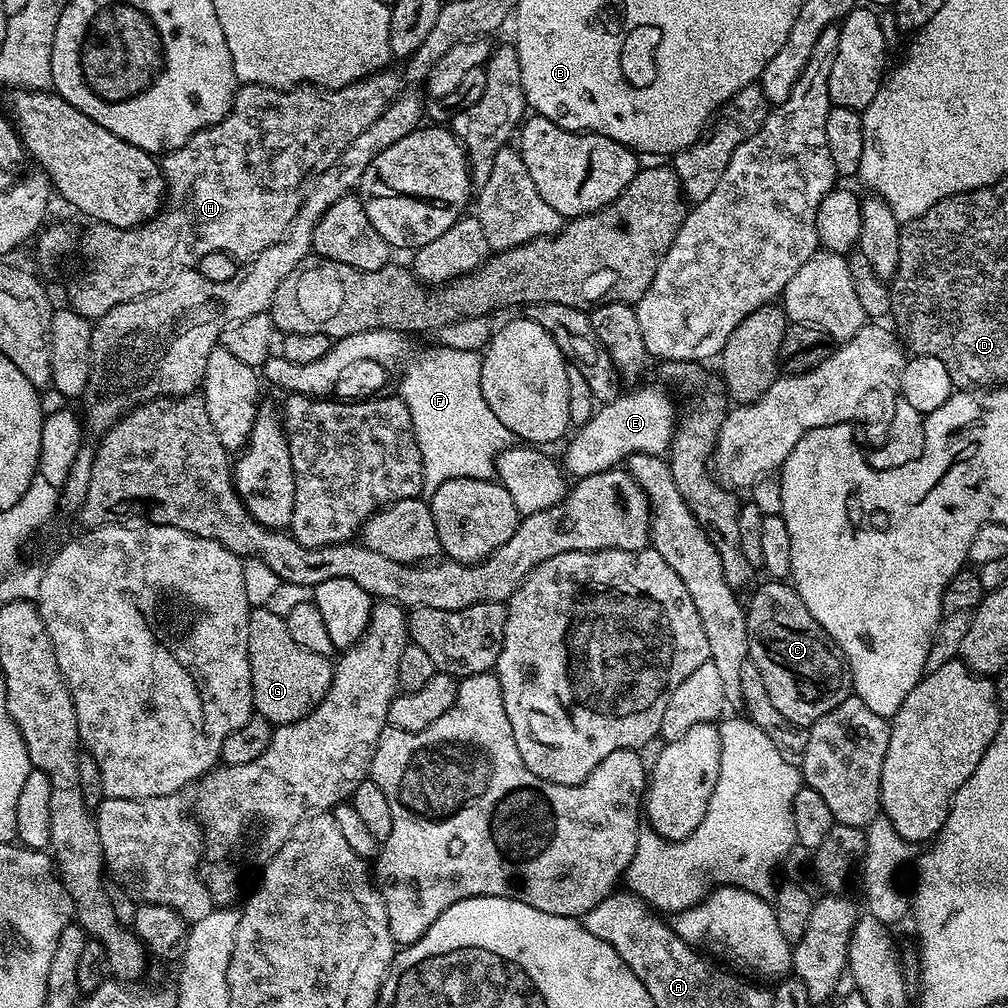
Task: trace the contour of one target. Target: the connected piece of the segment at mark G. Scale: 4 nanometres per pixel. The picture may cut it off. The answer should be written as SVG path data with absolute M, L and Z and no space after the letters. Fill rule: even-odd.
M253 607L250 614L248 657L253 709L259 715L266 716L274 726L300 720L317 708L332 685L333 661L322 654L302 650L302 646L290 638L284 616L274 614L267 607Z

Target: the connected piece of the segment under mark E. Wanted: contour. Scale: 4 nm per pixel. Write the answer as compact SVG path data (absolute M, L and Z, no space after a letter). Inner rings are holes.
M640 388L621 394L615 400L601 403L585 424L579 425L567 441L562 468L569 477L579 478L610 471L623 465L628 457L641 452L664 456L672 447L678 411L660 388ZM636 391L637 392L632 392ZM572 475L572 476L571 476Z

